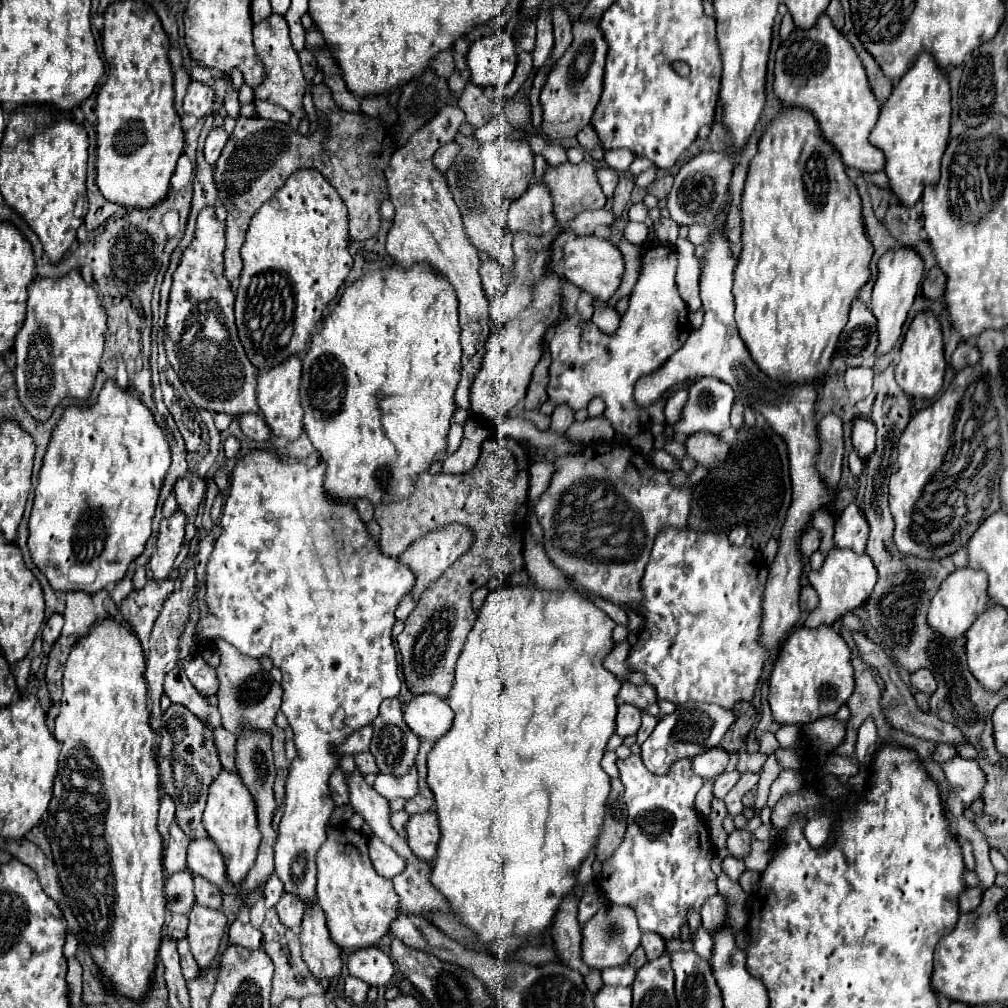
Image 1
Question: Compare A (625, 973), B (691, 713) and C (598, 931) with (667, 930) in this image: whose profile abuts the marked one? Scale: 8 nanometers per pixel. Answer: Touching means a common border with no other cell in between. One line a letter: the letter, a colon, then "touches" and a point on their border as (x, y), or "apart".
A: apart
B: touches (657, 773)
C: touches (633, 910)

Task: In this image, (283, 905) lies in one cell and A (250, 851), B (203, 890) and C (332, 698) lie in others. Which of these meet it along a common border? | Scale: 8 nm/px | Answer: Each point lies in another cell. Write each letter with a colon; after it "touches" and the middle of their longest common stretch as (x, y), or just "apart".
A: apart
B: apart
C: touches (297, 897)

